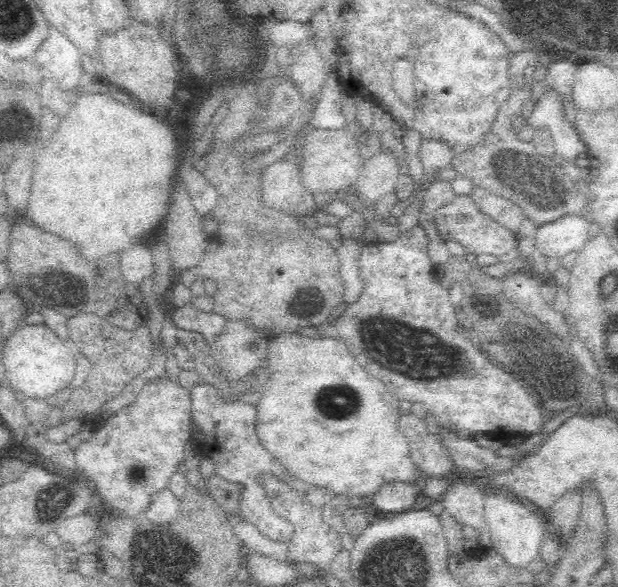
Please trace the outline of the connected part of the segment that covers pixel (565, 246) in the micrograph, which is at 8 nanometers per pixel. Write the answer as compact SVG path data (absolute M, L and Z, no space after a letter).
M563 215L537 231L537 249L545 255L565 255L583 247L589 237L589 221L581 215Z

